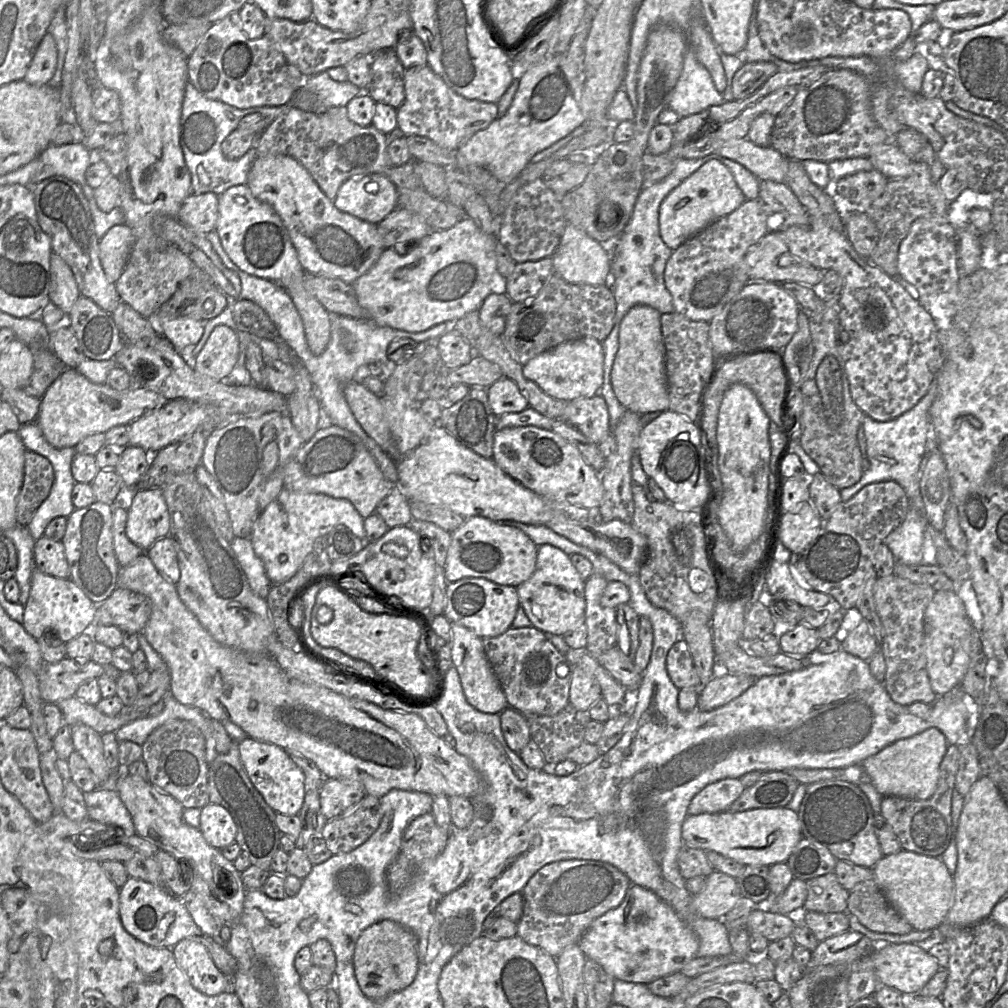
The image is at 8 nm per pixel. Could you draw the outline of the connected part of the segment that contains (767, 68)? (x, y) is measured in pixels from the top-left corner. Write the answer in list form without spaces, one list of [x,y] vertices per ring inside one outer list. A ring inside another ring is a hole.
[[[769,61],[747,62],[735,73],[732,80],[734,100],[749,97],[778,71],[776,64]]]

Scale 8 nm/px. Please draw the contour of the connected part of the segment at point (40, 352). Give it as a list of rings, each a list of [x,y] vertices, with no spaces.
[[[50,336],[48,341],[34,342],[28,347],[33,356],[33,371],[23,390],[28,395],[41,399],[67,367],[51,349]]]

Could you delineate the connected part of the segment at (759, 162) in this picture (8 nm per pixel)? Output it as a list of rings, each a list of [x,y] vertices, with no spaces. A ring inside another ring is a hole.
[[[748,138],[732,139],[715,153],[743,165],[760,181],[785,182],[789,159],[770,146],[757,146]]]

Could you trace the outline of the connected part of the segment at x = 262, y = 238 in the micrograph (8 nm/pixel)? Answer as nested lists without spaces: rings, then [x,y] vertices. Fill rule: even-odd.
[[[246,184],[233,186],[218,195],[219,218],[216,232],[221,244],[232,260],[242,271],[258,278],[266,279],[281,285],[291,296],[302,319],[306,342],[314,355],[320,355],[330,340],[330,314],[304,287],[306,271],[301,266],[297,251],[280,216],[267,203],[253,196]]]

